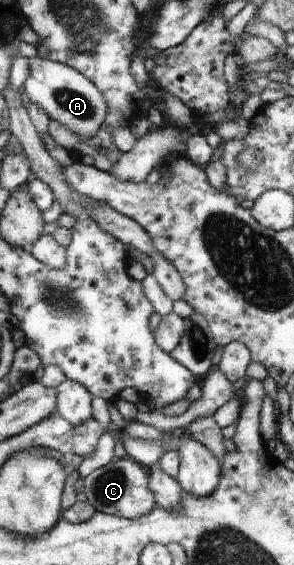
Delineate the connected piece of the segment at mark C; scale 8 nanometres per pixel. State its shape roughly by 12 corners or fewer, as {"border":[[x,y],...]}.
{"border":[[114,458],[85,477],[95,511],[139,519],[156,508],[151,473]]}

